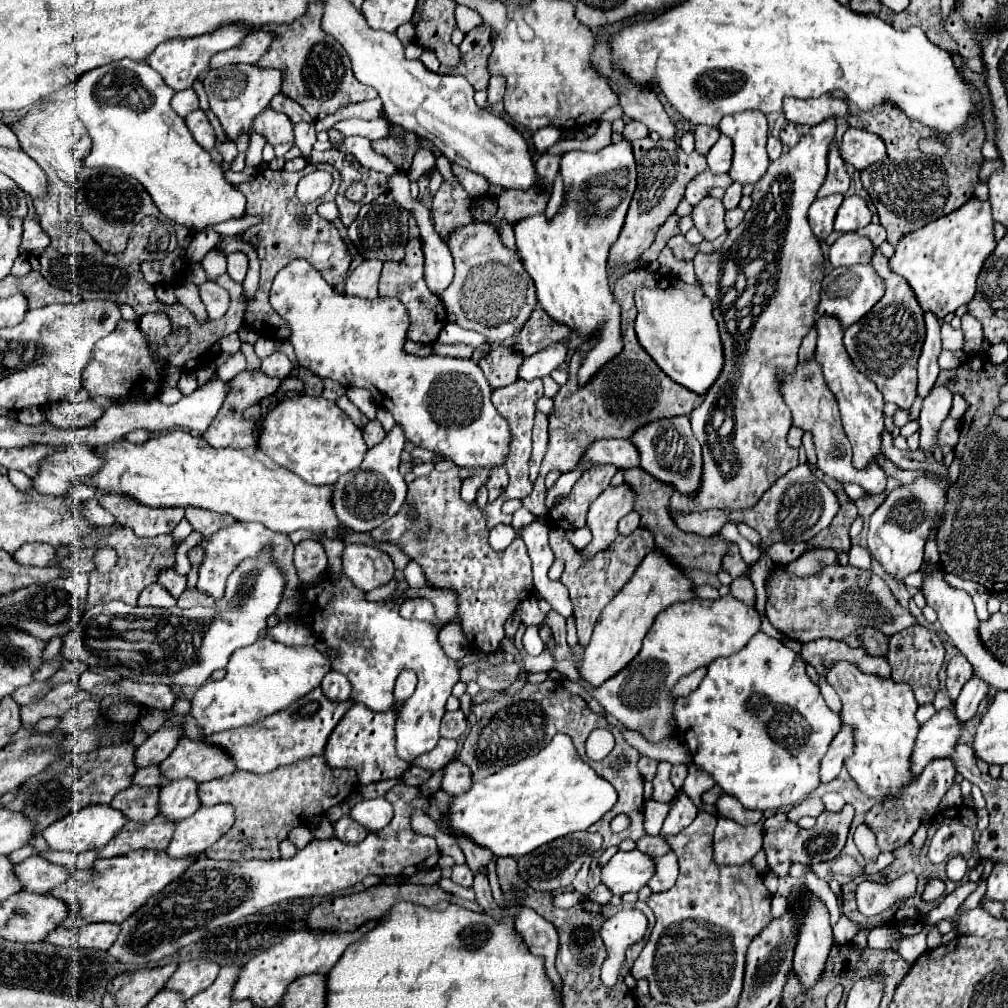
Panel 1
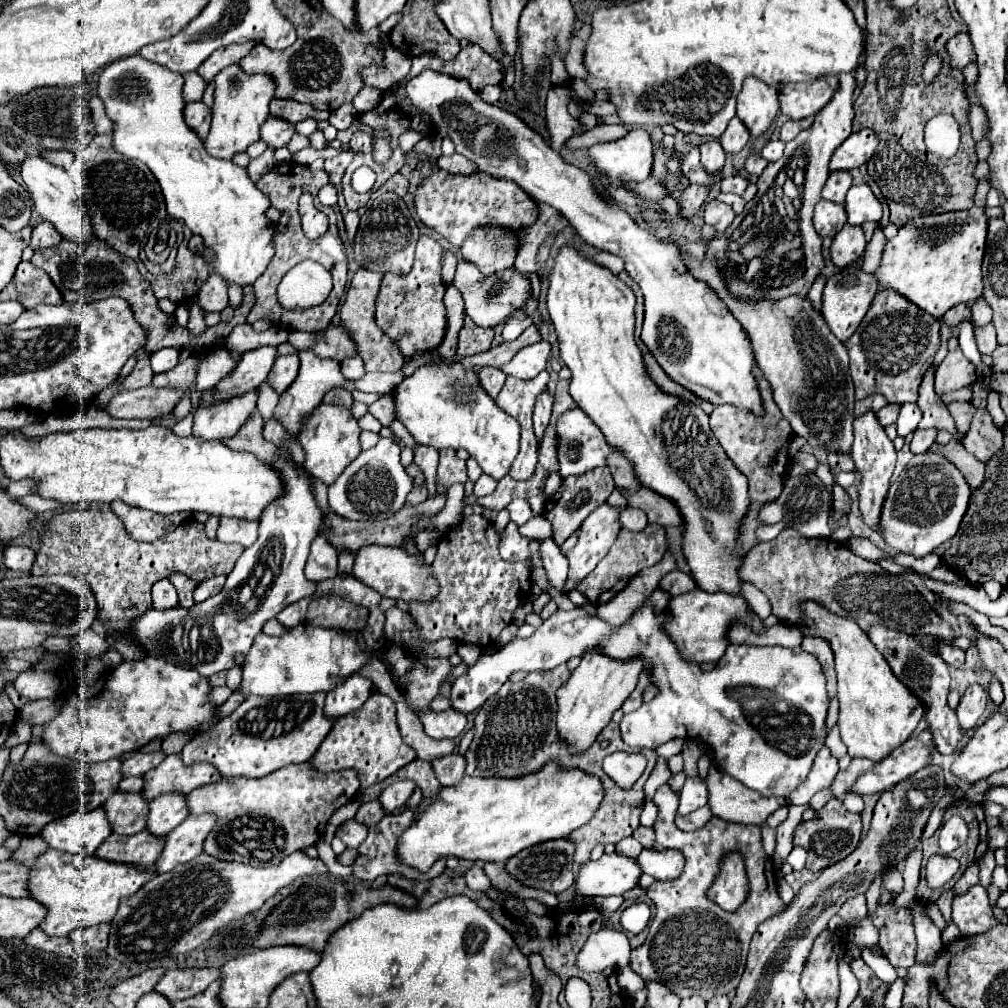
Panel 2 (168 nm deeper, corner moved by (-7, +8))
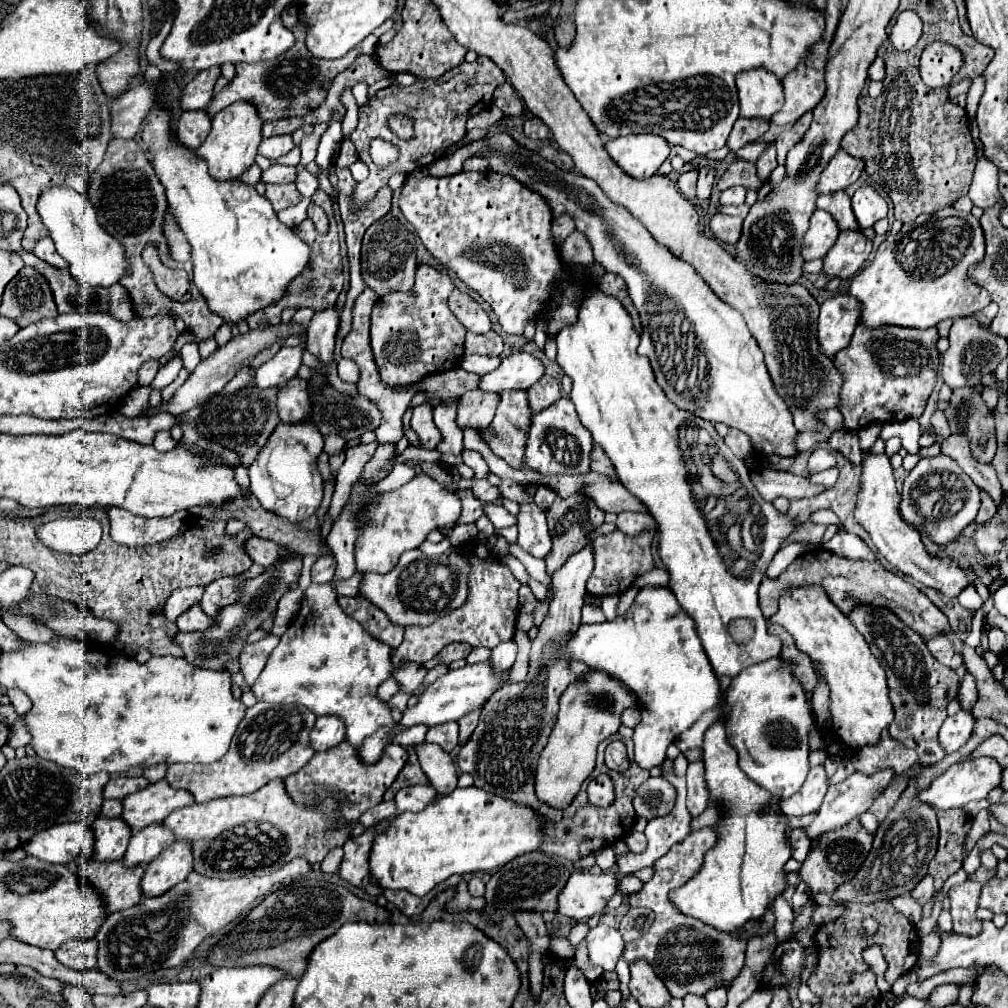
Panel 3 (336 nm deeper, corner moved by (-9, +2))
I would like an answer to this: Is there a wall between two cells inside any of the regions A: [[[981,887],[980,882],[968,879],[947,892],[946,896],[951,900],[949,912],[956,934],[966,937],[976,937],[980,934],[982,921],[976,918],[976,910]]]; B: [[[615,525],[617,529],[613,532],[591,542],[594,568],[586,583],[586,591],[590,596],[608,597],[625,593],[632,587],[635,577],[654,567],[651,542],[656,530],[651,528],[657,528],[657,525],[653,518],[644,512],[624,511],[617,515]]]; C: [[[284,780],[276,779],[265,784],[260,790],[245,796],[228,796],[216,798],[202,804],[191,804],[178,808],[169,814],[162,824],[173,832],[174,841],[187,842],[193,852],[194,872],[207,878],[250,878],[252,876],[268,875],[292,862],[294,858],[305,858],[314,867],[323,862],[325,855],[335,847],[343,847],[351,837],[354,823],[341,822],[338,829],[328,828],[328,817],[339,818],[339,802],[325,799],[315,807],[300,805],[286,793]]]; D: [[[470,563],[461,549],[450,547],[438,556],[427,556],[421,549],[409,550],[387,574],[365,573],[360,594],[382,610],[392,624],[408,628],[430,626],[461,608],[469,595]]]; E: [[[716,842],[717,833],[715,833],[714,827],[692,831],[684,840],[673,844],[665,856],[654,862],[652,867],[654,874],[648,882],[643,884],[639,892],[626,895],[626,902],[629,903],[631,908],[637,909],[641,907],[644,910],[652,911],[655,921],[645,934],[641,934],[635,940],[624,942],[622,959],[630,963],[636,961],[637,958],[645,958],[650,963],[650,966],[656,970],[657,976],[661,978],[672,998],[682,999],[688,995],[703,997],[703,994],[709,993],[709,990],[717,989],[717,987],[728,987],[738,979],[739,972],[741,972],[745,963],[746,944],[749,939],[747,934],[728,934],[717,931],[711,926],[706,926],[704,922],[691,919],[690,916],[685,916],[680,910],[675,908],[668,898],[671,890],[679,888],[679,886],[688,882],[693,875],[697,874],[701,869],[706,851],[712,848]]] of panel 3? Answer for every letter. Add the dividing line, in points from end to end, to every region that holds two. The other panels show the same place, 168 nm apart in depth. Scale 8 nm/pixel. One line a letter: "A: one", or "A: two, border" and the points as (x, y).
A: one
B: two, border (650, 528), (647, 527), (634, 535), (628, 535), (617, 529)
C: one
D: one
E: one

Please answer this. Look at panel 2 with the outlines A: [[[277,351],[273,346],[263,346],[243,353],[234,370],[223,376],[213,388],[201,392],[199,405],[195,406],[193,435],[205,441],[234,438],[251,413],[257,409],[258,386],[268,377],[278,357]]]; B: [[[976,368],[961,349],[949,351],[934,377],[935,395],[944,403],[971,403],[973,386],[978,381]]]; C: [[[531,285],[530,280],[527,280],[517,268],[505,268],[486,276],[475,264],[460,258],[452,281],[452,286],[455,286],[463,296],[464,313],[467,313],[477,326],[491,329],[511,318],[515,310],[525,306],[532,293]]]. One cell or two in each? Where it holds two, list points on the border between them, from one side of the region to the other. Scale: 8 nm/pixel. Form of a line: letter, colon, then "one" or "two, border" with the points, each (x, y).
A: two, border (257, 388), (254, 387), (226, 401), (209, 407), (199, 408), (196, 411)
B: two, border (971, 387), (965, 385), (944, 393), (939, 398)
C: one

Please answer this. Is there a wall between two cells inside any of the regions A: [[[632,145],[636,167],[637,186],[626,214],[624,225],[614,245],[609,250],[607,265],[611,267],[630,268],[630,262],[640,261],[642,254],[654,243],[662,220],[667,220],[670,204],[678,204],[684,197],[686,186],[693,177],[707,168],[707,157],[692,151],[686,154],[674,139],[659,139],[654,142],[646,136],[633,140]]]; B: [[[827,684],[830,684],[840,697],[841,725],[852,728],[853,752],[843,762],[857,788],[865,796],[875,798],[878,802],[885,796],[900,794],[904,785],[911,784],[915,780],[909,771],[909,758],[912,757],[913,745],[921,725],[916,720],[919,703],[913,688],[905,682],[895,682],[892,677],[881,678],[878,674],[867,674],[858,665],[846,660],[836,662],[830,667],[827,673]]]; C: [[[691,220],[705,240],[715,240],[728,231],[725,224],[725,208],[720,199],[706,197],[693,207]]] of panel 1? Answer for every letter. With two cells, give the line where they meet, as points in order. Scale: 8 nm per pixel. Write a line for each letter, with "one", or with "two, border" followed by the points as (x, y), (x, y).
A: one
B: one
C: one

